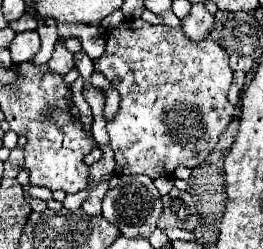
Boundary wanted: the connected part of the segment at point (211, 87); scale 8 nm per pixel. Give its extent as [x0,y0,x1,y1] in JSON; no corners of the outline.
[95,18,237,186]

